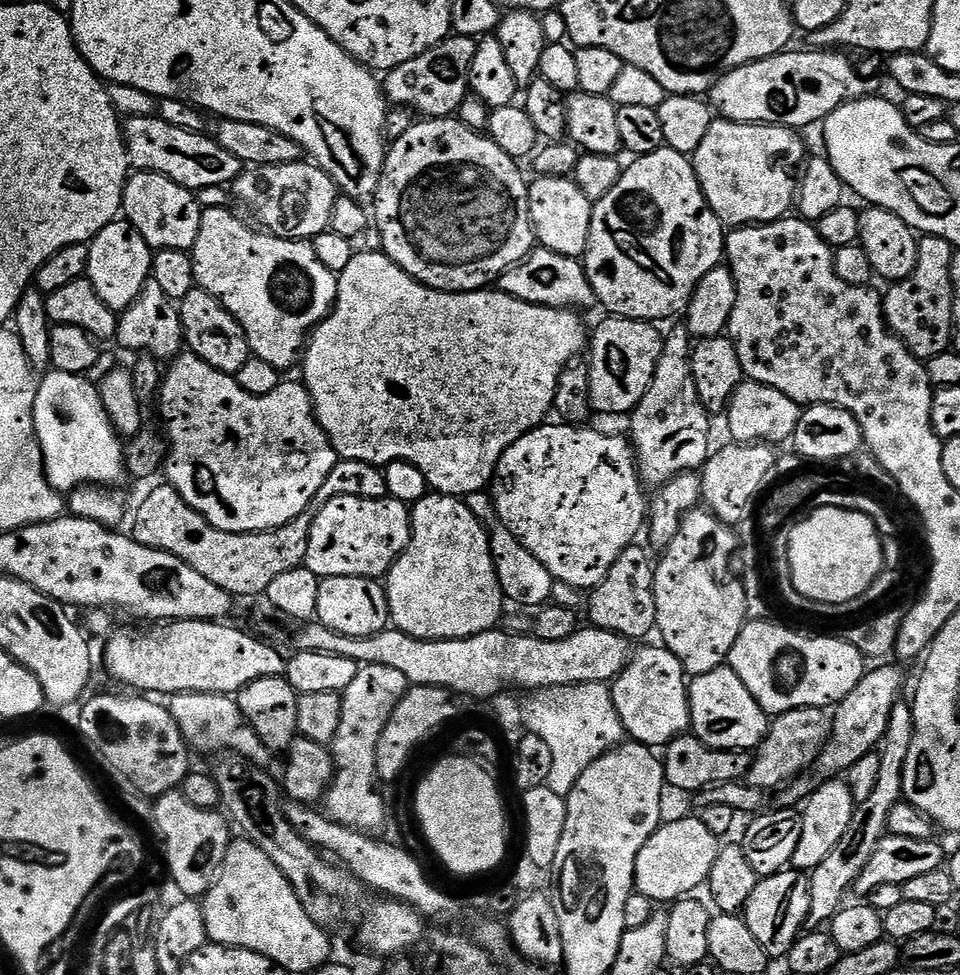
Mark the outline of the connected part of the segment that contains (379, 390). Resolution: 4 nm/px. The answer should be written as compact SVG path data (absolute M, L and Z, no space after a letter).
M357 251L350 266L346 266L346 270L338 273L340 289L336 295L336 307L317 328L312 329L312 335L309 336L302 353L302 369L304 368L302 383L312 395L316 421L328 435L329 442L334 446L336 455L341 460L370 462L377 466L393 464L399 460L410 462L410 466L418 466L418 470L422 470L429 489L433 493L467 498L473 496L475 492L483 492L491 485L492 476L504 451L514 442L518 442L518 438L522 438L530 430L539 428L549 419L556 403L558 378L563 374L564 369L579 357L576 355L583 348L585 351L590 340L589 329L584 329L579 311L547 308L522 302L499 290L439 292L436 288L428 288L410 274L406 274L406 270L399 268L391 258L384 255L383 251L375 251Z

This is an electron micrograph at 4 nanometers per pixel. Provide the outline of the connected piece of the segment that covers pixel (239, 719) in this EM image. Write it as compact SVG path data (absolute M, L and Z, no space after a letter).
M180 692L177 696L171 697L170 711L174 722L178 722L178 730L183 734L193 749L200 752L220 752L219 754L235 754L241 756L247 763L253 764L257 770L267 769L268 763L274 760L274 753L258 738L258 734L248 725L242 710L232 696L222 694L210 694L209 692Z

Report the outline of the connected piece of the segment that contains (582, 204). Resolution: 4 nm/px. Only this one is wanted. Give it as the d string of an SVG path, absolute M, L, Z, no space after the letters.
M539 176L528 185L528 201L530 202L530 222L536 235L537 245L546 250L554 250L554 254L583 257L590 242L590 222L592 221L592 201L579 189L575 181L567 176Z

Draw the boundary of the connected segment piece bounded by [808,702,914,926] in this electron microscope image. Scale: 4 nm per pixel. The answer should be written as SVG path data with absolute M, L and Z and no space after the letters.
M901 702L894 706L890 714L890 726L886 730L883 741L878 749L878 783L866 802L857 804L856 813L852 815L846 834L842 834L842 842L830 850L830 855L822 866L813 868L808 881L810 882L810 920L813 925L824 926L844 907L853 891L857 878L866 870L870 858L874 858L874 850L878 850L881 840L888 832L888 819L894 806L901 803L904 795L904 767L906 754L910 754L910 742L914 738L914 718L912 705Z

